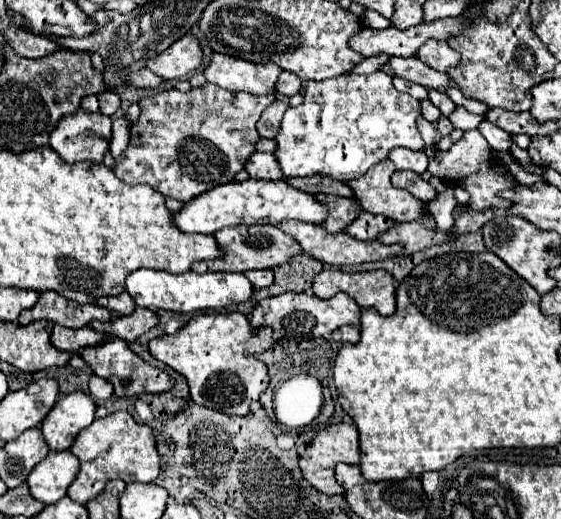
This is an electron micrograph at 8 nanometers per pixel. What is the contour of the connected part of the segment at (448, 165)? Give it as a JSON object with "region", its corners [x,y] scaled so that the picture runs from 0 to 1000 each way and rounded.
{"region":[[[836,250],[825,258],[825,266],[818,274],[811,274],[797,293],[779,289],[772,304],[765,304],[765,335],[775,343],[786,343],[800,355],[822,358],[825,366],[836,370],[836,401],[861,408],[872,401],[904,401],[907,389],[900,389],[897,382],[889,382],[893,366],[904,366],[911,358],[918,358],[918,351],[911,343],[904,343],[900,335],[886,335],[875,328],[875,308],[879,308],[879,289],[872,285],[868,270],[857,262],[854,250]]]}

